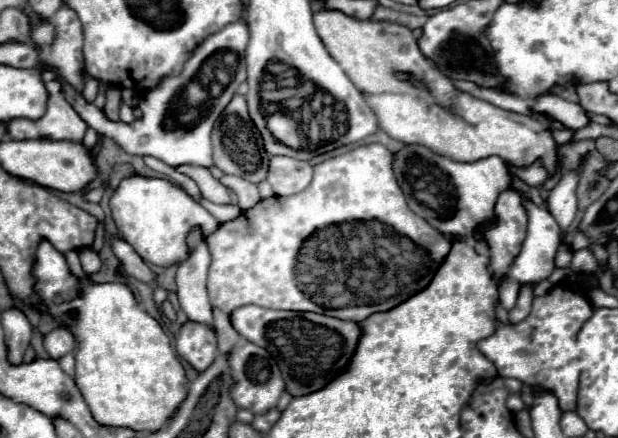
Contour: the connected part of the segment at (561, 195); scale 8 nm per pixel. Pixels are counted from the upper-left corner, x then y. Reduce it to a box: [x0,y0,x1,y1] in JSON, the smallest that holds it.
[549,171,579,231]

